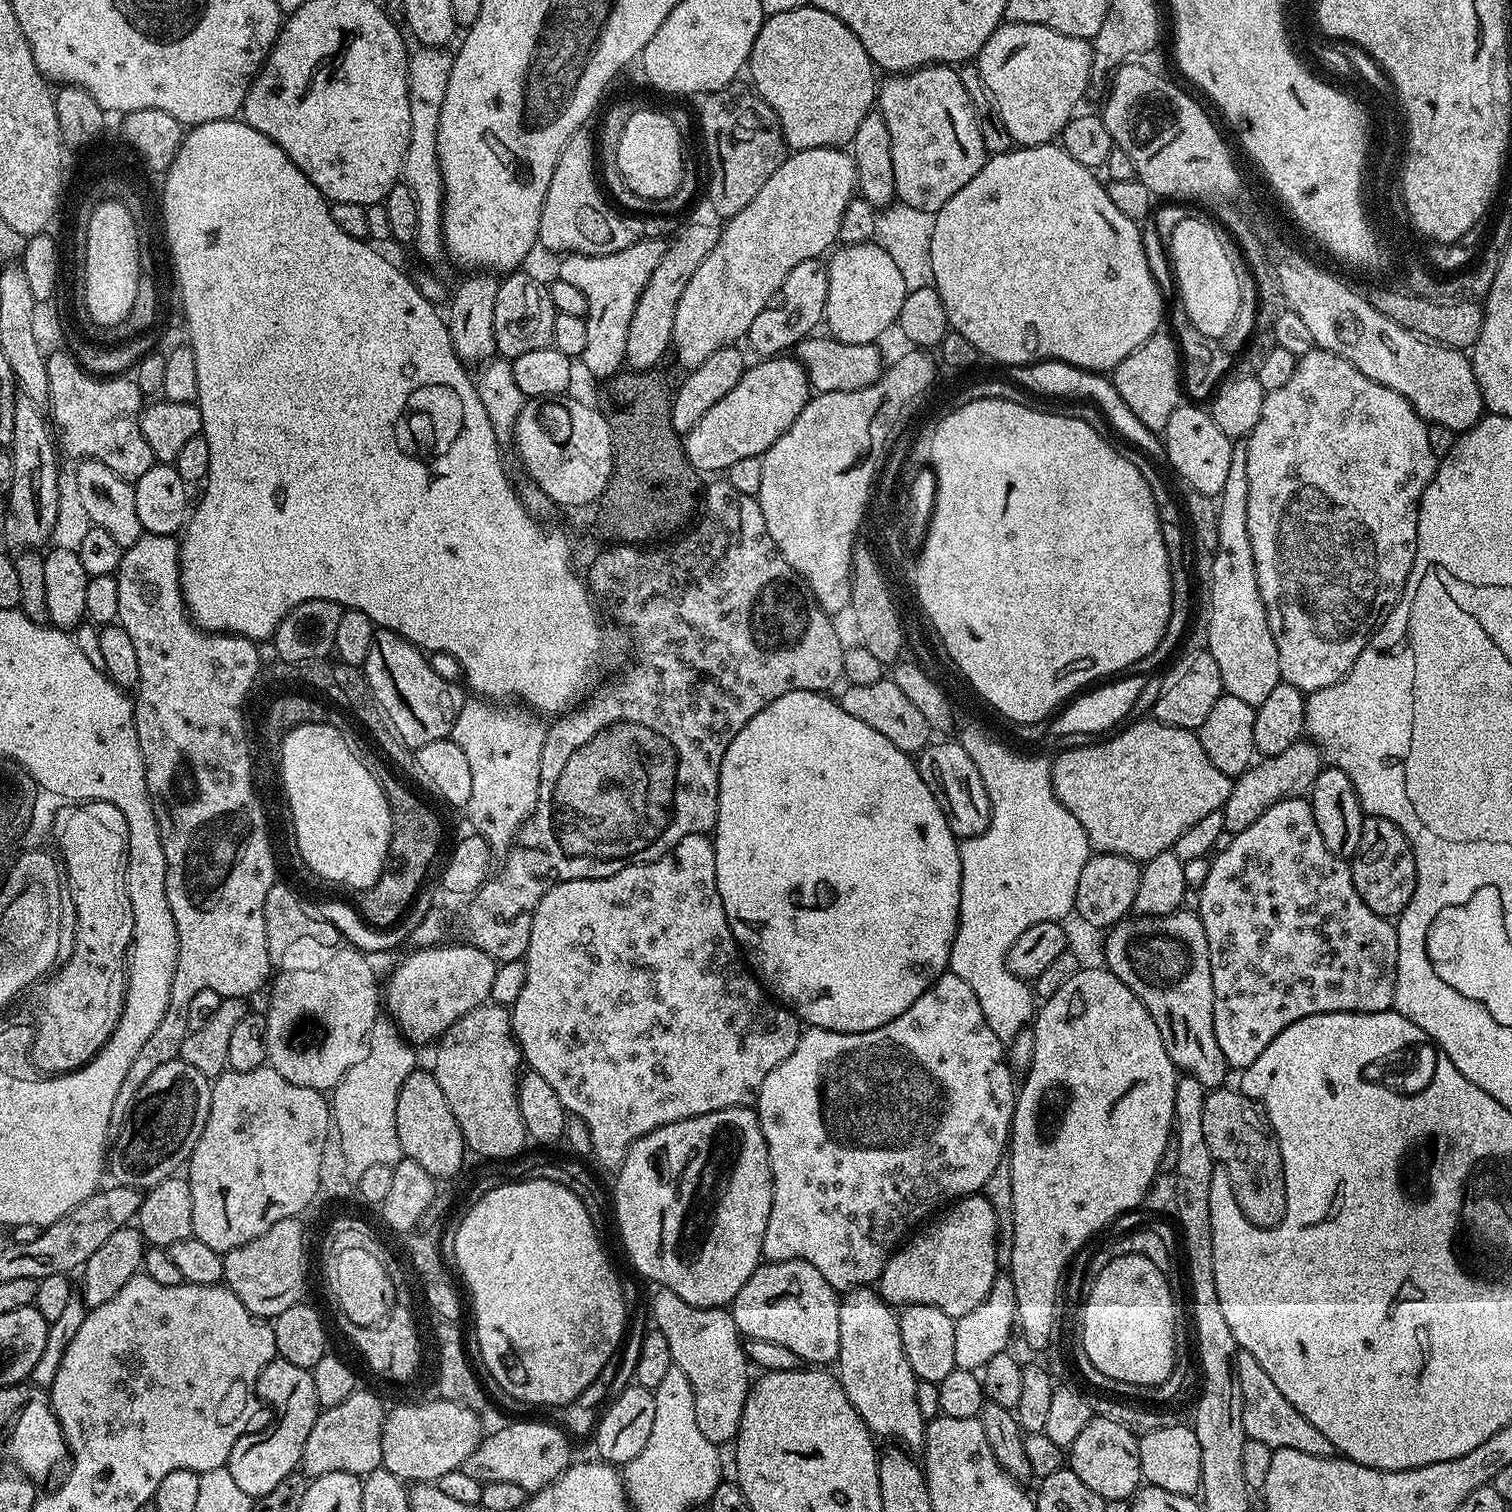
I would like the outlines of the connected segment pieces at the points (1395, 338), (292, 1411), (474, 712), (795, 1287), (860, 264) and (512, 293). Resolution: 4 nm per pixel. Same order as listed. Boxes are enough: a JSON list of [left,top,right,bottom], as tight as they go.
[[1278,254,1485,434],[226,1358,322,1498],[451,698,545,849],[730,1260,840,1366],[823,242,909,344],[494,270,557,362]]

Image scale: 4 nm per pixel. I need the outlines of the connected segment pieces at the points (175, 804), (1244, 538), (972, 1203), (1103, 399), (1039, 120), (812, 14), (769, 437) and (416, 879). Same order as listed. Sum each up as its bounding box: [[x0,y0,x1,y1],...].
[[109,532,274,1138],[1206,438,1282,706],[878,1194,998,1318],[1010,360,1167,462],[974,22,1092,146],[746,6,878,150],[683,354,810,474],[359,777,440,929]]

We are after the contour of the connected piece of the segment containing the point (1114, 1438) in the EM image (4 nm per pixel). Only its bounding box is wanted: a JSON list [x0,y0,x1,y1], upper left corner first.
[1068,1416,1142,1502]

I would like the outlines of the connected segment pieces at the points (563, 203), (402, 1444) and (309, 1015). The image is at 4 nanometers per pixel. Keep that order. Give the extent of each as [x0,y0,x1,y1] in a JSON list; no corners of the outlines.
[[538,127,638,256],[382,1398,482,1482],[265,946,382,1092]]

